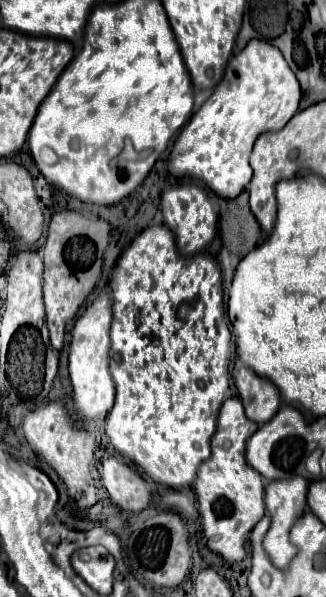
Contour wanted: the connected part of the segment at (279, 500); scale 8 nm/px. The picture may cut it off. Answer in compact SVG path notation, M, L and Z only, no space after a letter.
M290 477L290 479L278 479L278 481L270 481L266 485L266 497L264 497L264 505L270 513L270 529L262 541L262 547L268 555L268 559L272 561L272 565L284 569L288 567L288 563L296 557L296 547L290 543L290 529L294 525L296 519L300 519L304 515L306 509L306 491L308 491L308 481L304 477Z

